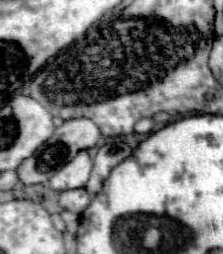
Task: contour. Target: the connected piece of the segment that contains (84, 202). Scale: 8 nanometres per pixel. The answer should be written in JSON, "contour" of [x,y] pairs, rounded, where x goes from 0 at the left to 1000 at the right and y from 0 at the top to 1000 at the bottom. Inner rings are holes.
{"contour":[[[332,740],[332,748],[287,748],[269,756],[260,780],[269,811],[287,827],[314,827],[332,843],[359,843],[395,803],[404,803],[404,764],[386,756],[386,740]]]}

